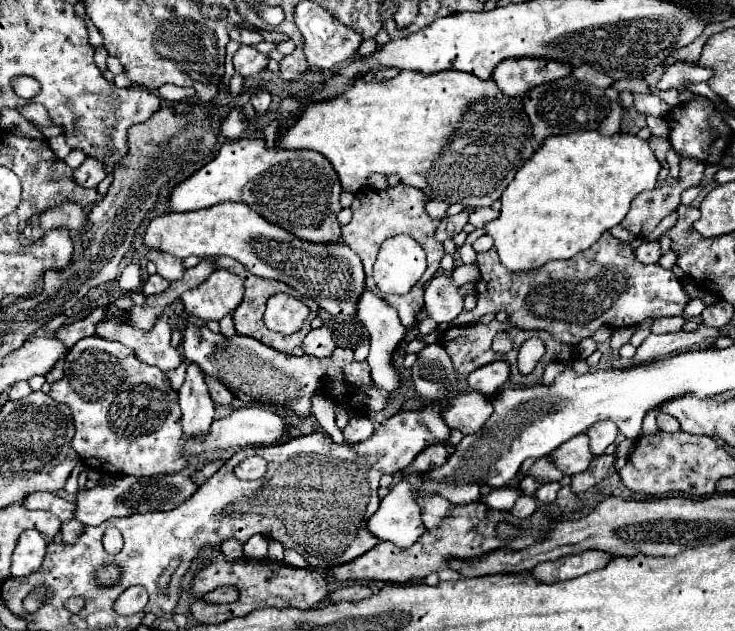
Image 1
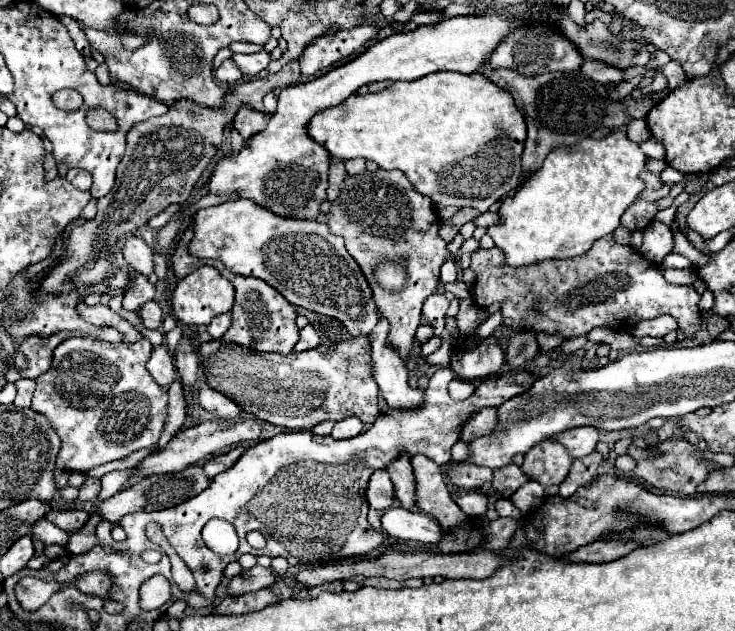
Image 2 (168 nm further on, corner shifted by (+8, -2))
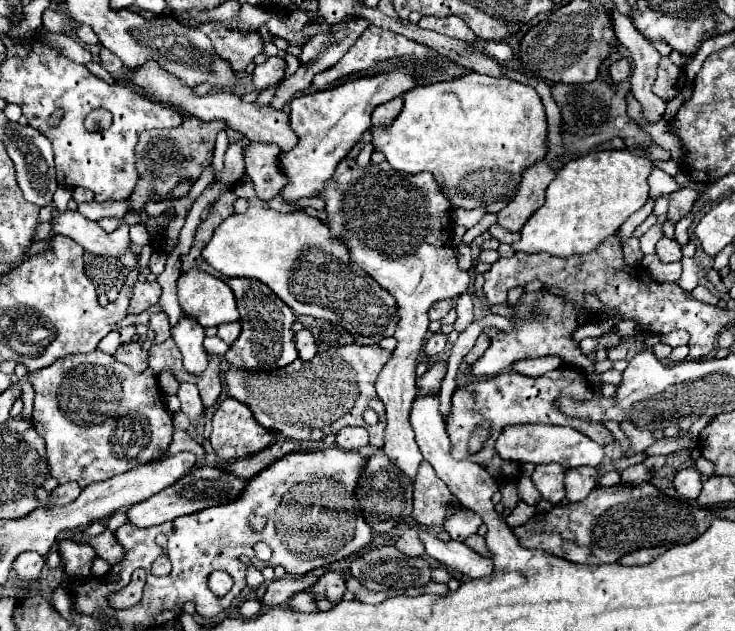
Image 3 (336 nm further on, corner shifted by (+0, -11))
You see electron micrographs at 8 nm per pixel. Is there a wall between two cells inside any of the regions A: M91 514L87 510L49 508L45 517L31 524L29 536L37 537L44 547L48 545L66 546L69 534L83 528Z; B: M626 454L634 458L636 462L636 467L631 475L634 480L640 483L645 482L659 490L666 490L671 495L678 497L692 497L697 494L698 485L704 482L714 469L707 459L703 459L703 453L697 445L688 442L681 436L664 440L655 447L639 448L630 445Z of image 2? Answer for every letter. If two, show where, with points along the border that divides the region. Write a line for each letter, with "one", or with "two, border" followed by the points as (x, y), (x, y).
A: two, border (45, 516), (55, 525), (67, 531)
B: one

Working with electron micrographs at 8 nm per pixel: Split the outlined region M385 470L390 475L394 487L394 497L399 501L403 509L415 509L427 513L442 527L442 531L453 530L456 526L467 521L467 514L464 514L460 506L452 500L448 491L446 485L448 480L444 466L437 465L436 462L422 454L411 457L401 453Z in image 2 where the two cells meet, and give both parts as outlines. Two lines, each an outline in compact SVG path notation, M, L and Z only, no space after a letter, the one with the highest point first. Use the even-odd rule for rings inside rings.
M401 453L385 470L390 475L394 487L394 497L402 505L401 507L405 510L417 510L417 484L411 465L411 456Z
M422 454L411 457L411 465L417 484L417 510L436 520L442 531L453 530L467 521L467 514L448 491L444 466Z

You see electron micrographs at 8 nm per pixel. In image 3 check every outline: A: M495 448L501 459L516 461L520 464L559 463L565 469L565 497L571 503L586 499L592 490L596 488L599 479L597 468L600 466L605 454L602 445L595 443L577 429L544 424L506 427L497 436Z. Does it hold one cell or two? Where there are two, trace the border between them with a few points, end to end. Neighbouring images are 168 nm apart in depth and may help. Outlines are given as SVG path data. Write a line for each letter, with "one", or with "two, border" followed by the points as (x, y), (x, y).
A: two, border (596, 468), (594, 466), (582, 465), (565, 470)

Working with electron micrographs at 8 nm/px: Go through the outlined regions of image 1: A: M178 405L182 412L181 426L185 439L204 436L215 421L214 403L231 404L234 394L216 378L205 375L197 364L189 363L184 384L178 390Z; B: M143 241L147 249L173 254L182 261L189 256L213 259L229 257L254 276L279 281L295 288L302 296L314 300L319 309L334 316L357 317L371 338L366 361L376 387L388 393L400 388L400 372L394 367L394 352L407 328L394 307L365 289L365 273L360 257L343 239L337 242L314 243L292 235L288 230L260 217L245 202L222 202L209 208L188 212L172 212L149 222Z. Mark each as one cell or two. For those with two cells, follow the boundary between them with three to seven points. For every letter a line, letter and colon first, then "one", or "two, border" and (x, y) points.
A: two, border (205, 375), (205, 384), (209, 396), (214, 402)
B: two, border (365, 289), (359, 295), (356, 304), (357, 316)

